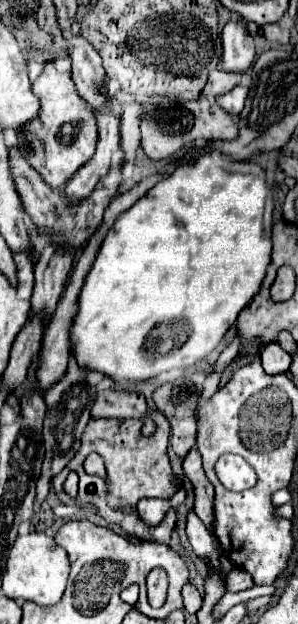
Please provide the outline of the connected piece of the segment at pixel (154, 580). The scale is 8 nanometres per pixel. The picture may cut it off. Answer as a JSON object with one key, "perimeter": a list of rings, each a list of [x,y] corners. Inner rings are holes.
{"perimeter":[[[153,568],[147,574],[147,598],[154,608],[161,607],[166,600],[169,580],[163,568]]]}

